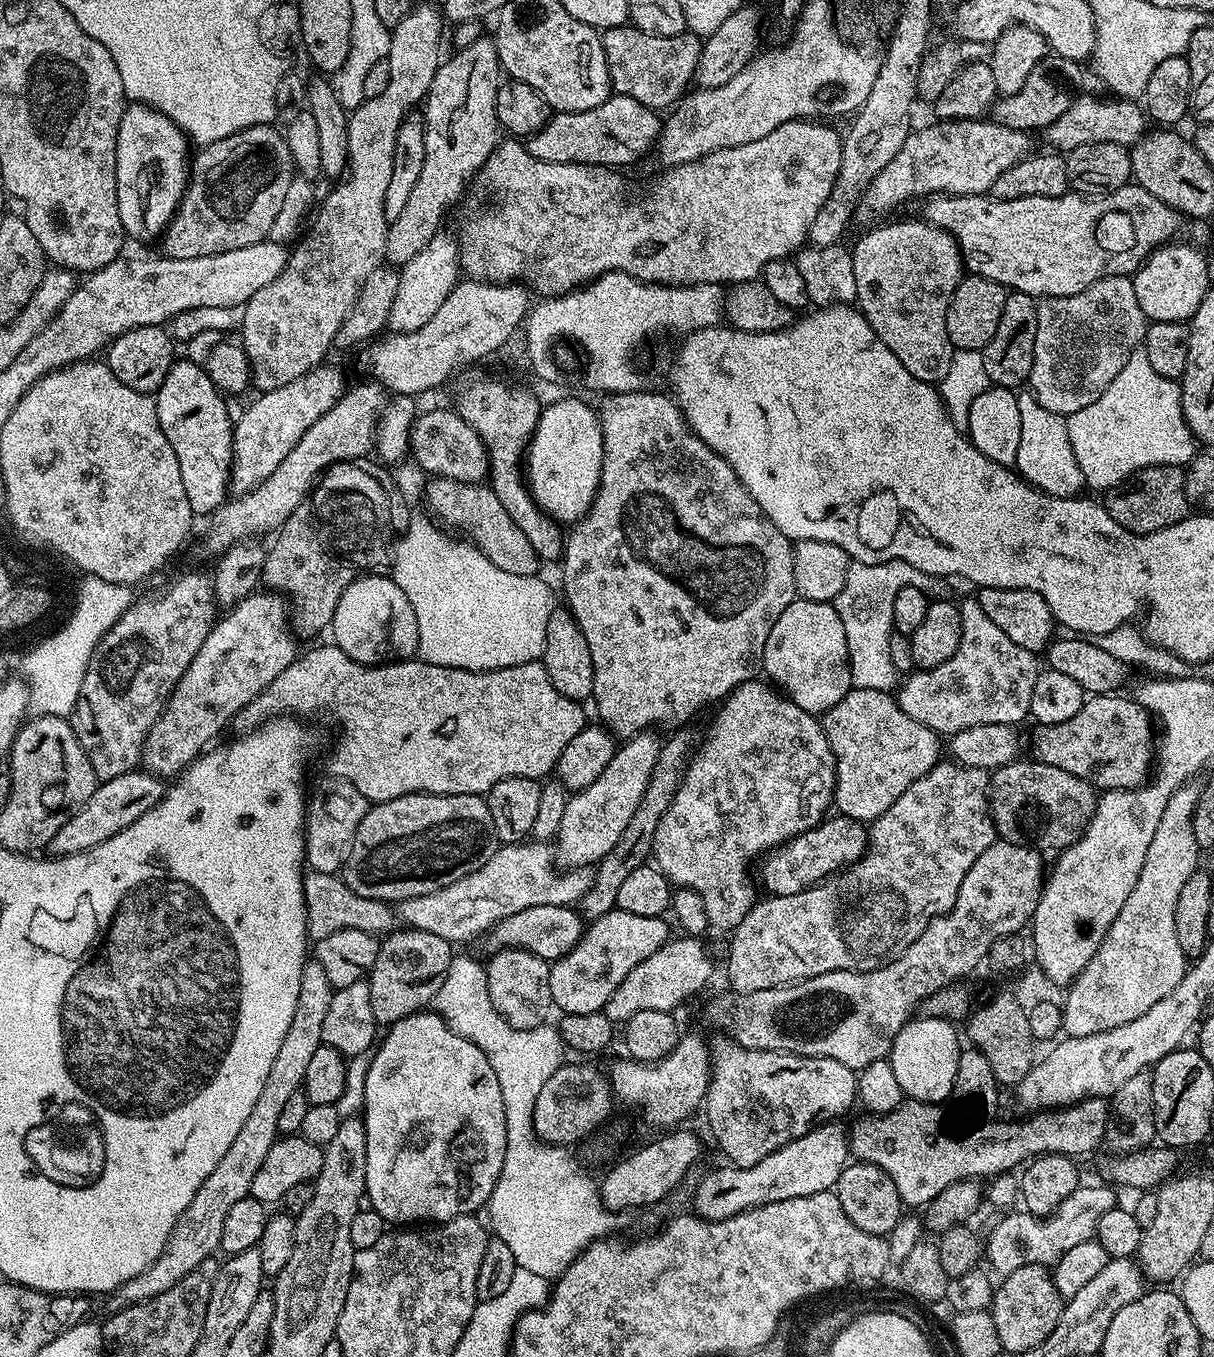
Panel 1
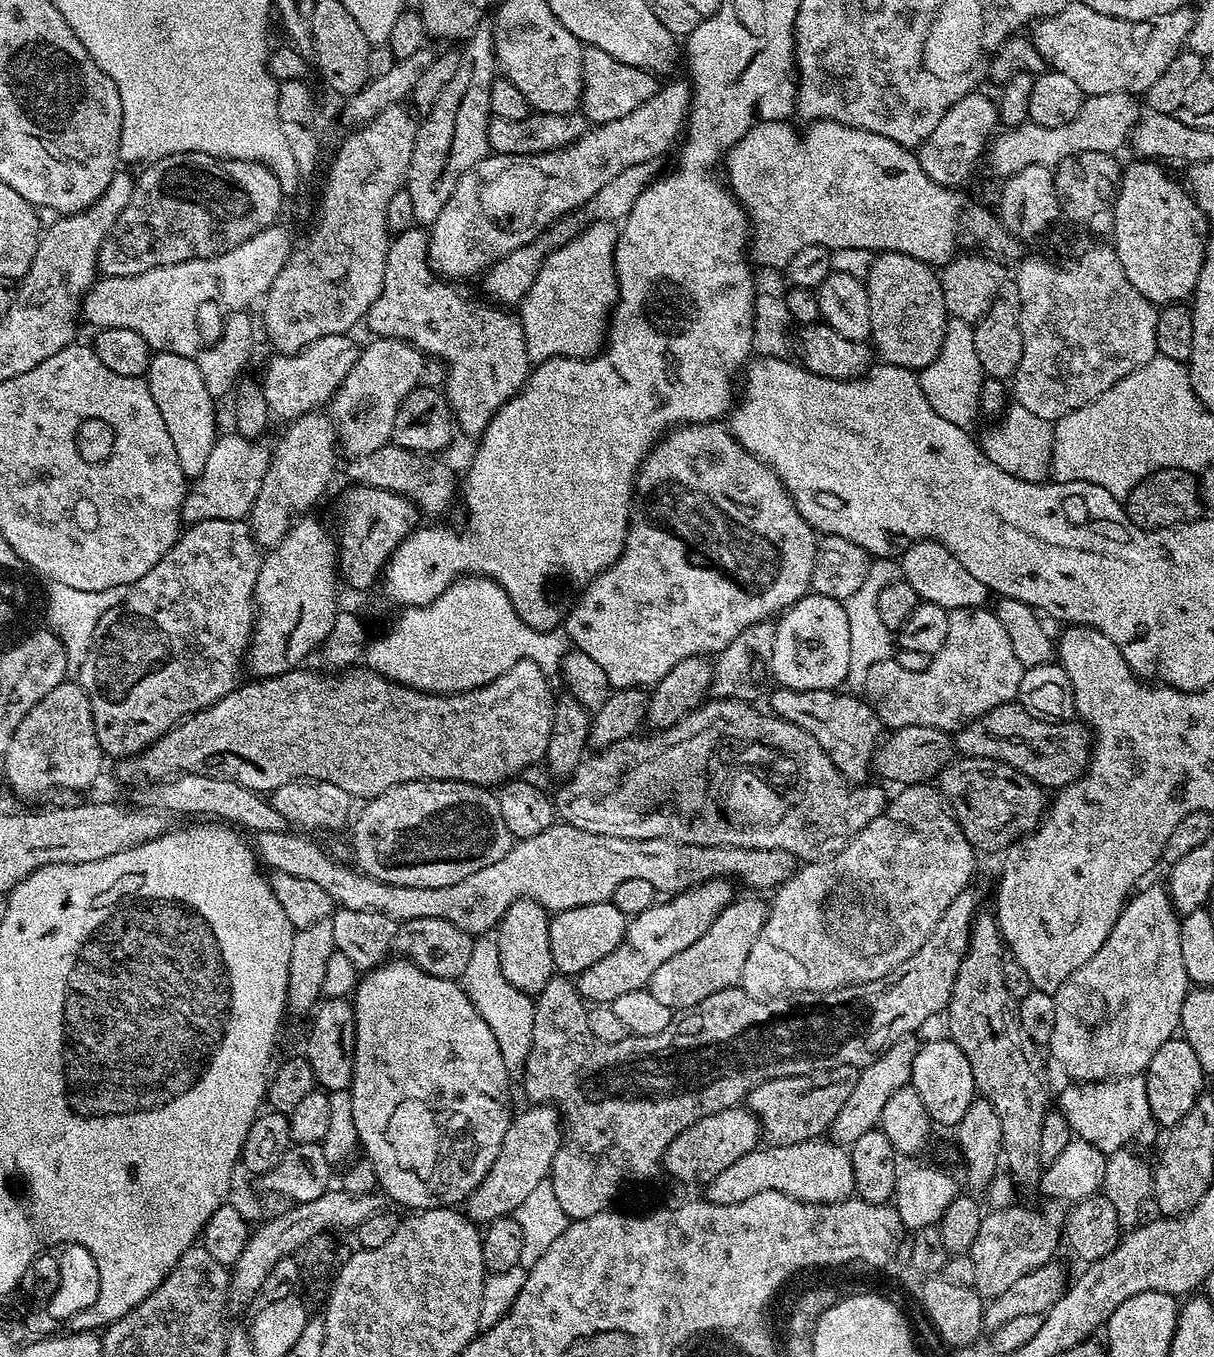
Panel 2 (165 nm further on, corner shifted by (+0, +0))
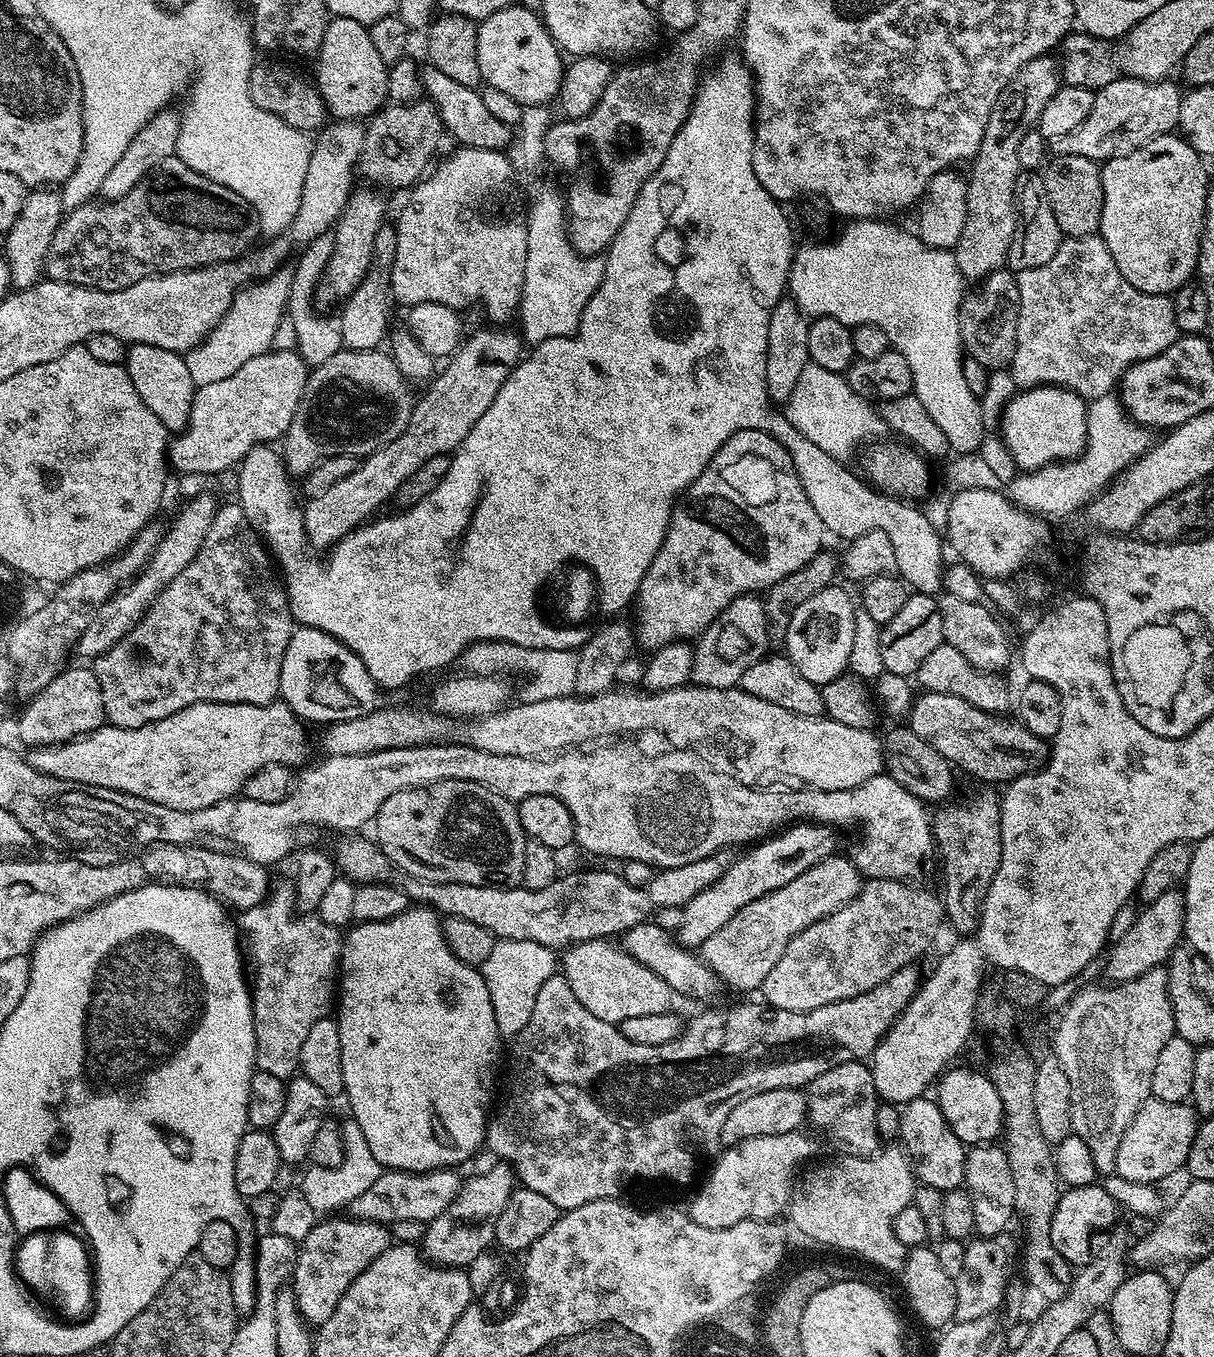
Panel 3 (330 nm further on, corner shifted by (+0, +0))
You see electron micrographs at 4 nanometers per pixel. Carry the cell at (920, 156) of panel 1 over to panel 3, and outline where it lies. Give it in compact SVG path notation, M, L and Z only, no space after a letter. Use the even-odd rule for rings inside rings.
M1118 78L1110 82L1110 86L1100 89L1094 98L1094 107L1090 115L1078 130L1070 130L1070 134L1062 134L1050 142L1052 156L1069 156L1078 154L1078 158L1090 158L1097 162L1112 160L1115 156L1125 156L1136 148L1142 147L1148 140L1156 136L1169 135L1180 123L1181 89L1172 85L1171 79L1167 80L1134 80L1131 78Z

